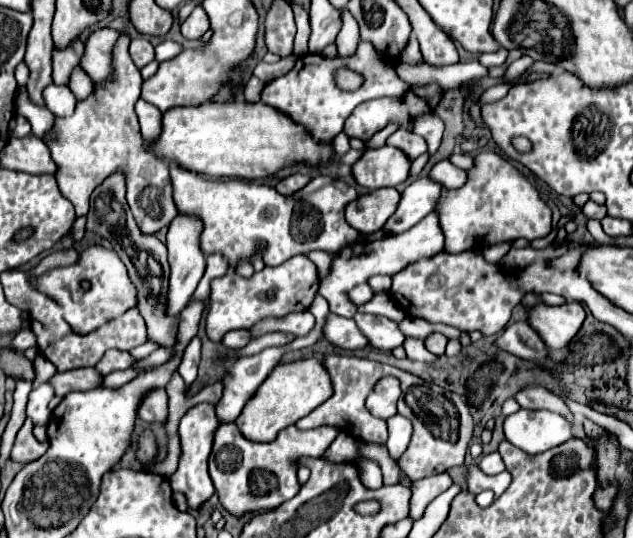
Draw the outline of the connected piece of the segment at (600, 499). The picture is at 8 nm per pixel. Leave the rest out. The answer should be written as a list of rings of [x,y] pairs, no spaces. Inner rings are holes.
[[[609,487],[609,489],[597,489],[595,491],[595,505],[601,509],[601,511],[609,511],[611,509],[611,505],[613,505],[613,501],[615,501],[615,497],[617,497],[617,487]]]

